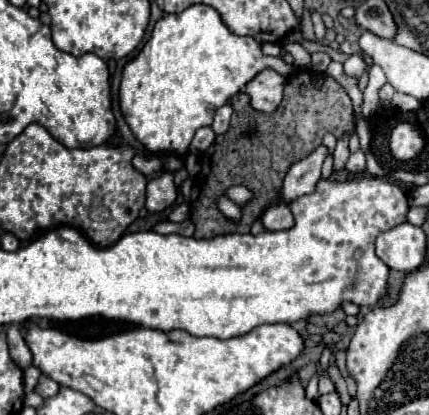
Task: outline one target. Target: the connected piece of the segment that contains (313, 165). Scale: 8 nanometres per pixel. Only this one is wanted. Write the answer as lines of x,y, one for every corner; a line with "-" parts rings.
319,146
315,152
311,152
307,158
295,162
283,180
283,186
279,190
279,202
289,204
299,196
311,194
315,190
315,184
321,180
321,164
327,156
327,148

